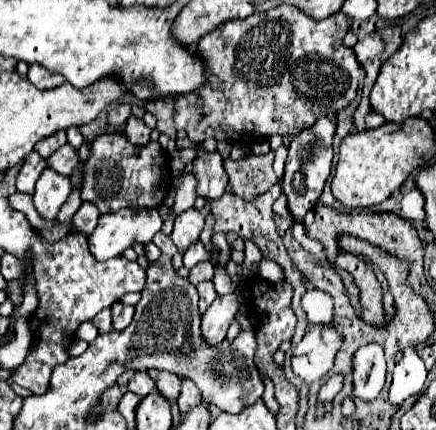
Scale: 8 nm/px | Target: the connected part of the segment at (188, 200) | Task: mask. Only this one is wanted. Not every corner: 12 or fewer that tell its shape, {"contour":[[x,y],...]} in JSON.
{"contour":[[192,174],[176,180],[176,200],[172,206],[162,204],[160,216],[192,208],[196,194],[196,180]]}

